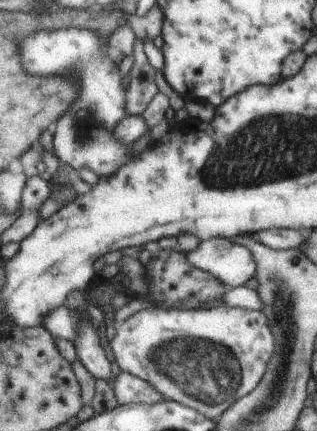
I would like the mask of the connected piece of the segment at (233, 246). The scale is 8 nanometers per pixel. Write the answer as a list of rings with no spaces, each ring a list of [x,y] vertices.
[[[229,238],[202,240],[197,251],[187,252],[187,261],[215,273],[230,288],[244,285],[257,273],[251,249]]]

